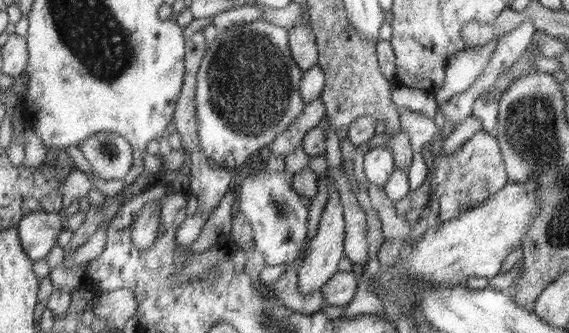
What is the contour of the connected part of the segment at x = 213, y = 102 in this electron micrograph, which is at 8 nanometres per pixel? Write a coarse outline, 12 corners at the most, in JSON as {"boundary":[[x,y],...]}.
{"boundary":[[289,28],[219,29],[196,74],[201,148],[241,166],[304,112]]}

